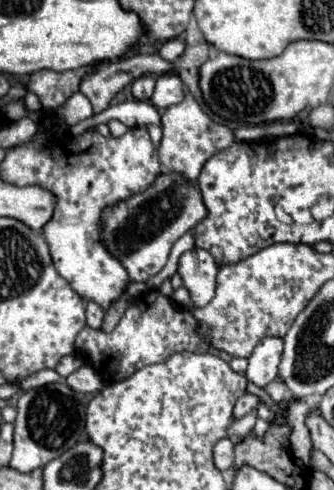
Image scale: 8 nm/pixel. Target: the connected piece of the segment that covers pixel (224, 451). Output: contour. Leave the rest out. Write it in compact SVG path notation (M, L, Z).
M223 438L215 444L213 460L219 470L229 470L233 466L233 442L229 438Z

